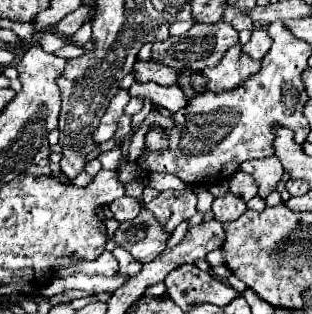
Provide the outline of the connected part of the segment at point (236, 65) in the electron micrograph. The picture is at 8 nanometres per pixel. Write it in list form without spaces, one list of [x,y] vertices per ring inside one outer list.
[[[234,45],[224,53],[220,65],[212,69],[204,69],[202,73],[208,73],[208,91],[220,93],[234,89],[240,81],[244,81],[244,77],[258,73],[258,69],[260,69],[260,61],[250,59],[242,51],[242,45]]]

